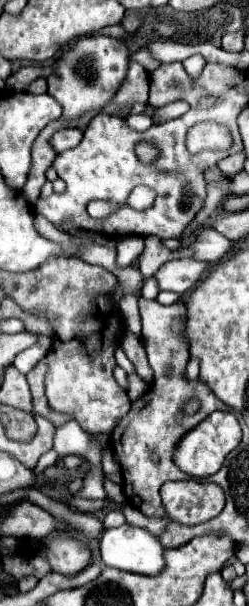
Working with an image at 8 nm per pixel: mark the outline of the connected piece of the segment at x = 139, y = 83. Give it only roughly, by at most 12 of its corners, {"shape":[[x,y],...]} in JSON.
{"shape":[[131,61],[125,83],[103,109],[121,113],[135,103],[147,103],[147,71]]}

